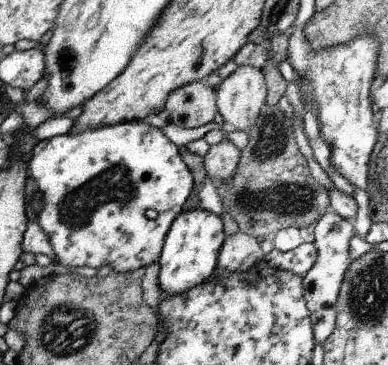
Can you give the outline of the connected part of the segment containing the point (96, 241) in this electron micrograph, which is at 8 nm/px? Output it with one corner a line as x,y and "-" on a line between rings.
142,120
38,141
32,149
29,178
35,180
43,199
38,223
49,235
59,263
96,269
108,265
116,273
133,272
159,261
168,230
194,187
178,146
160,128

